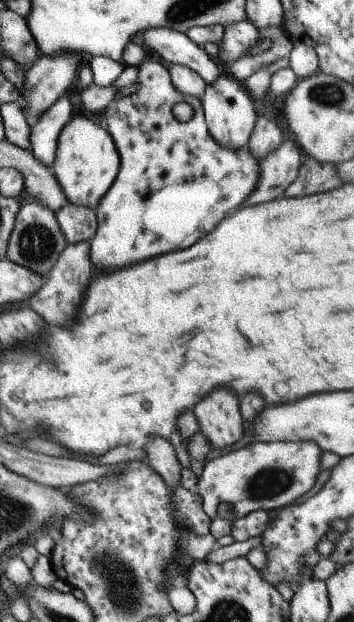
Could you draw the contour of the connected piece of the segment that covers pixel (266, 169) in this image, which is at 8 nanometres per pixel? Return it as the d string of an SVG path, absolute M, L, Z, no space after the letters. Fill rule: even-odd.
M289 140L282 141L271 154L258 162L259 178L248 194L245 206L269 202L283 196L285 188L295 180L301 166L299 147Z

